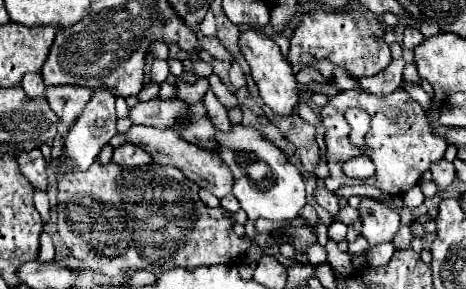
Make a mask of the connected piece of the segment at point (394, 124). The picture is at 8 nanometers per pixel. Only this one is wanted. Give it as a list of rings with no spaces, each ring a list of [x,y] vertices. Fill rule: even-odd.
[[[402,88],[388,96],[374,96],[364,90],[346,90],[338,96],[332,96],[330,102],[322,108],[322,124],[326,126],[326,144],[328,144],[328,168],[330,176],[324,180],[330,192],[336,192],[342,184],[372,184],[378,186],[386,194],[404,194],[412,186],[422,180],[422,174],[430,170],[430,166],[444,158],[446,142],[440,136],[432,134],[430,122],[420,108],[418,102],[410,98],[410,94]],[[348,108],[362,108],[370,114],[370,130],[362,146],[354,146],[350,142],[350,126],[344,118],[344,110]],[[358,154],[366,154],[372,158],[376,166],[376,174],[368,180],[350,180],[342,174],[342,164],[348,158]]]

